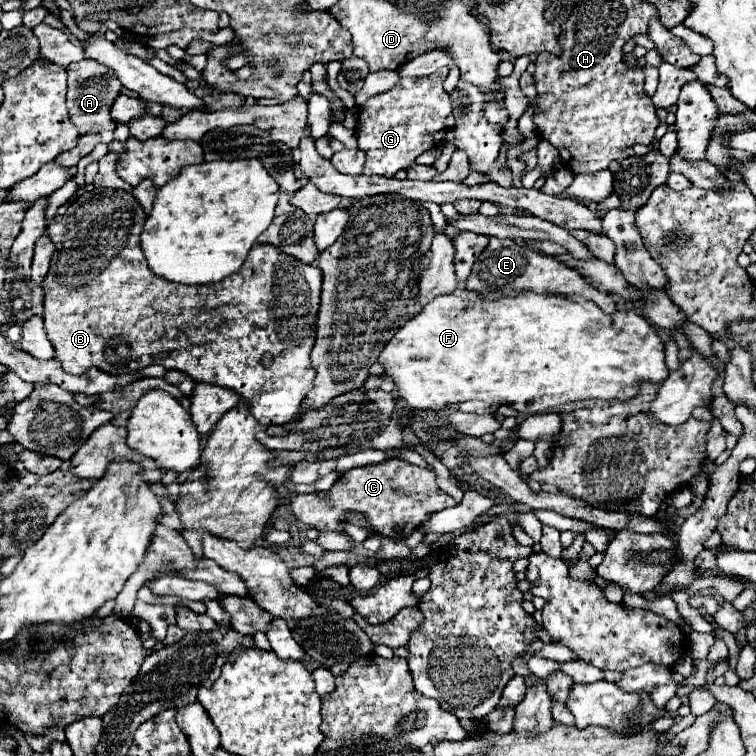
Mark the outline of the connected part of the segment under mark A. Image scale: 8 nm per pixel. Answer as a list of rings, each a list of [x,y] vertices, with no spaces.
[[[81,60],[77,64],[71,64],[67,68],[69,74],[69,90],[67,90],[67,110],[71,116],[71,122],[75,128],[85,134],[85,132],[97,132],[101,136],[103,144],[109,144],[113,140],[113,132],[117,122],[111,118],[111,106],[113,100],[121,94],[121,80],[117,80],[115,72],[107,70],[105,66],[99,66],[95,60]]]

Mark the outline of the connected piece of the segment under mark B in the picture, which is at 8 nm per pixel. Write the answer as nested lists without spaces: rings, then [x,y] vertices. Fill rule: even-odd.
[[[107,190],[107,192],[89,192],[81,194],[77,200],[69,202],[67,210],[63,216],[57,216],[55,222],[47,226],[47,234],[55,244],[55,252],[51,256],[51,268],[45,280],[41,282],[41,288],[45,290],[45,302],[43,302],[43,320],[45,320],[45,330],[47,338],[51,340],[55,348],[55,358],[61,360],[61,366],[69,374],[79,374],[89,370],[91,366],[109,372],[109,374],[129,374],[135,370],[143,370],[149,364],[161,364],[167,370],[181,370],[189,374],[195,382],[207,382],[207,384],[217,384],[235,390],[249,406],[253,416],[261,424],[287,424],[299,414],[301,400],[309,394],[315,370],[309,362],[309,352],[313,346],[313,324],[317,320],[317,304],[319,304],[319,294],[321,294],[321,270],[315,264],[305,264],[301,260],[295,260],[293,256],[281,252],[277,246],[271,244],[255,244],[249,250],[249,256],[245,264],[233,272],[233,276],[227,276],[221,280],[221,284],[173,284],[169,280],[163,280],[157,276],[153,270],[149,270],[145,262],[145,254],[139,244],[139,236],[143,230],[143,224],[147,220],[147,214],[143,212],[141,204],[133,198],[131,192],[125,190]]]

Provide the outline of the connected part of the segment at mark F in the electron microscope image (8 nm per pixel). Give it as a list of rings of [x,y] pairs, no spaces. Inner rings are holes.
[[[457,288],[453,294],[443,294],[437,296],[435,300],[431,300],[417,316],[413,316],[381,350],[377,362],[385,368],[383,376],[391,378],[395,382],[395,388],[399,392],[399,396],[411,404],[411,408],[415,410],[443,410],[443,408],[455,408],[457,404],[465,402],[465,400],[483,400],[483,402],[499,402],[499,404],[507,404],[511,408],[515,408],[521,414],[545,414],[551,412],[553,408],[567,404],[567,402],[577,402],[577,400],[585,400],[585,398],[603,398],[603,400],[627,400],[631,396],[637,394],[637,386],[643,380],[649,382],[663,382],[669,374],[667,366],[665,366],[665,354],[663,354],[663,342],[657,336],[655,328],[639,314],[635,312],[613,312],[613,314],[605,314],[597,304],[593,304],[591,300],[585,300],[583,296],[557,296],[557,294],[533,294],[533,292],[525,292],[525,294],[517,294],[513,298],[501,298],[501,300],[487,300],[481,294],[467,290],[467,288]]]

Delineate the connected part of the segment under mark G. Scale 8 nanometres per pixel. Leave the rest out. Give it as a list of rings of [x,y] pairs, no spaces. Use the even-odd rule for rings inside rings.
[[[439,68],[435,73],[421,78],[401,78],[391,90],[369,98],[359,108],[357,142],[367,160],[363,174],[395,176],[401,168],[415,162],[419,154],[435,148],[445,138],[445,118],[451,114],[449,94],[443,88],[449,68]]]

